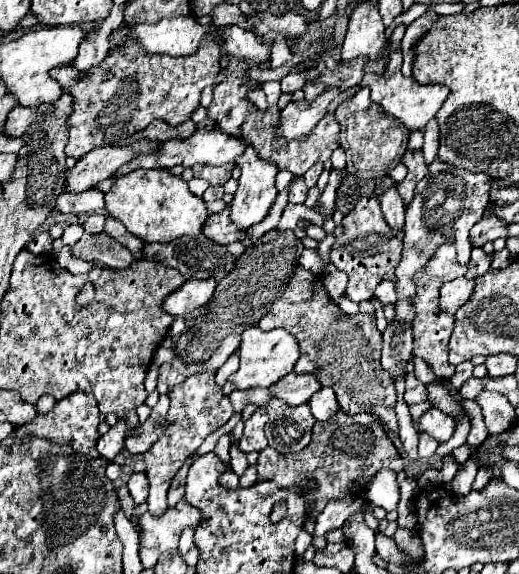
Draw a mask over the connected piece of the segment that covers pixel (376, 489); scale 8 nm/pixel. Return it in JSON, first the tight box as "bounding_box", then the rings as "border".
{"bounding_box":[366,470,400,512],"border":[[[378,470],[378,474],[372,478],[366,490],[366,498],[374,506],[380,506],[386,512],[390,512],[396,510],[398,496],[400,496],[400,488],[396,482],[396,474],[392,470]]]}

